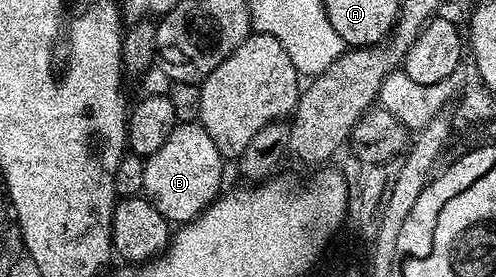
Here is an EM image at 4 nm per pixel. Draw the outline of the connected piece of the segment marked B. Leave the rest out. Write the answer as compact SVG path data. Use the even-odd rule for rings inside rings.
M198 122L176 123L173 134L165 138L161 150L146 157L146 162L143 187L146 199L175 226L196 220L215 201L224 187L222 176L225 158L217 150L213 138L209 138L203 125Z

